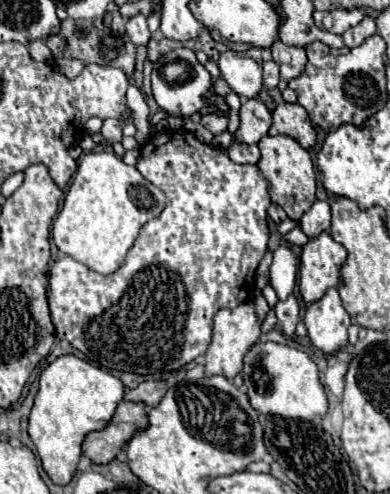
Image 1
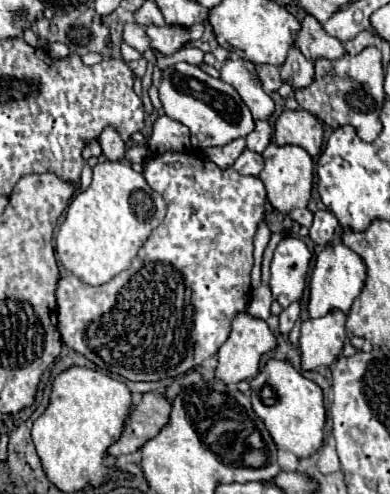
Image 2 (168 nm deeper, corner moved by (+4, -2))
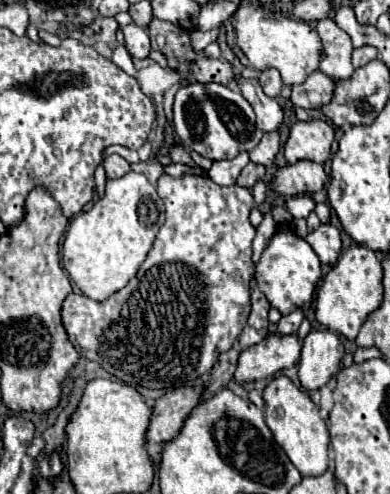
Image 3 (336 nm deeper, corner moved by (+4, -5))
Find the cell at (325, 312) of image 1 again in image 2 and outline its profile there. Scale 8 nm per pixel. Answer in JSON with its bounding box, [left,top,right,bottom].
[301,310,345,370]

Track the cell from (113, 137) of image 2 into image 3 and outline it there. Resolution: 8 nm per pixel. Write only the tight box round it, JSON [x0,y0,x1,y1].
[103,155,131,179]

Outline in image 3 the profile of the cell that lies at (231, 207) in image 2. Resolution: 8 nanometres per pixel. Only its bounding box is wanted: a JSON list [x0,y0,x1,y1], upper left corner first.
[63,175,255,389]

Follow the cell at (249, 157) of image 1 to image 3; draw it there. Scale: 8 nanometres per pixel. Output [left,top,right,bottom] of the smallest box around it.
[237,163,265,189]

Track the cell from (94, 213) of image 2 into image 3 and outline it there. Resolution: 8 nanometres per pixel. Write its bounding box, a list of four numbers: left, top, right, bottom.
[63,171,163,303]

